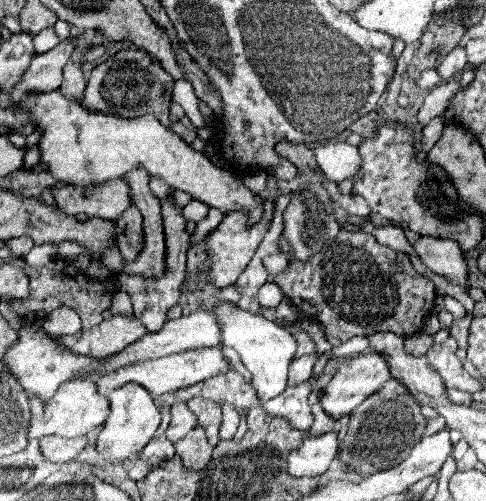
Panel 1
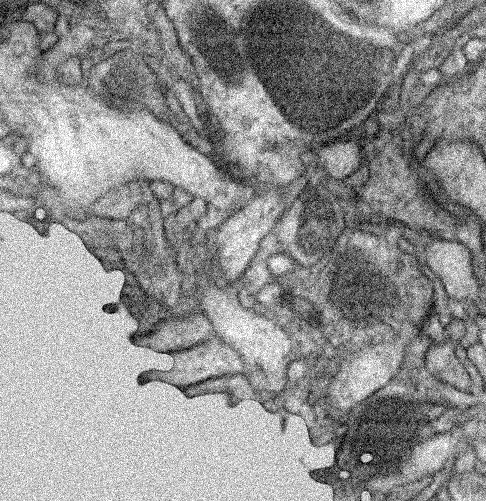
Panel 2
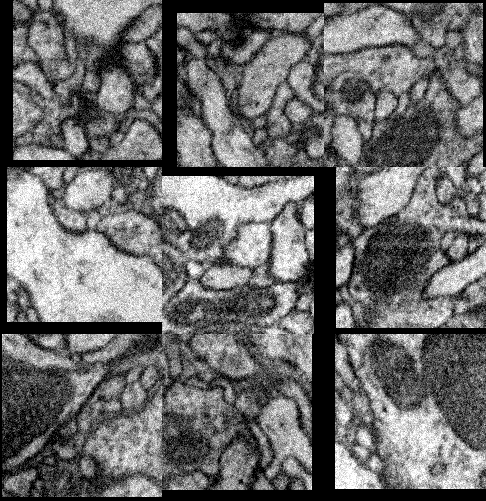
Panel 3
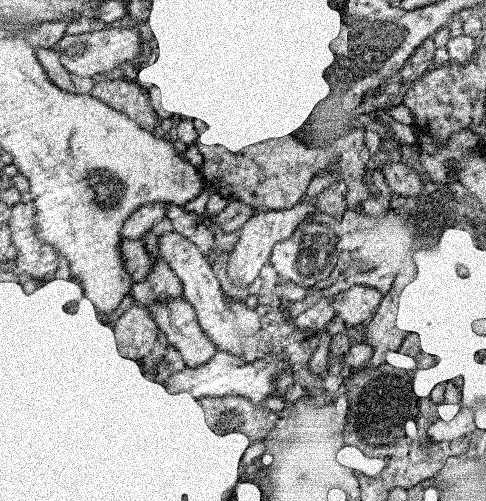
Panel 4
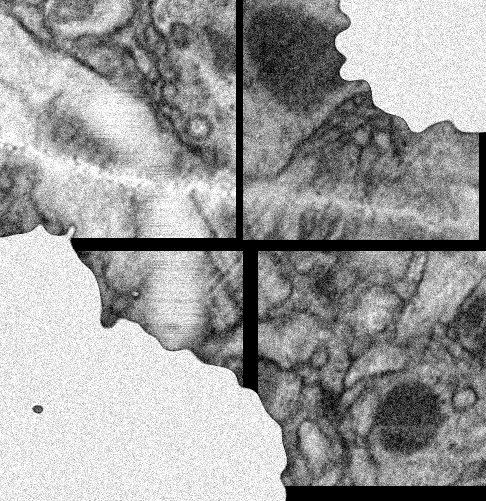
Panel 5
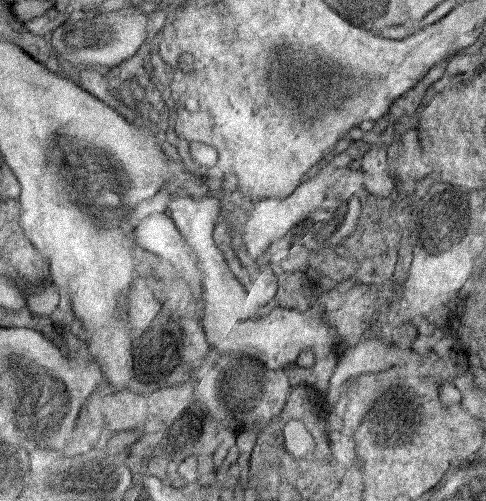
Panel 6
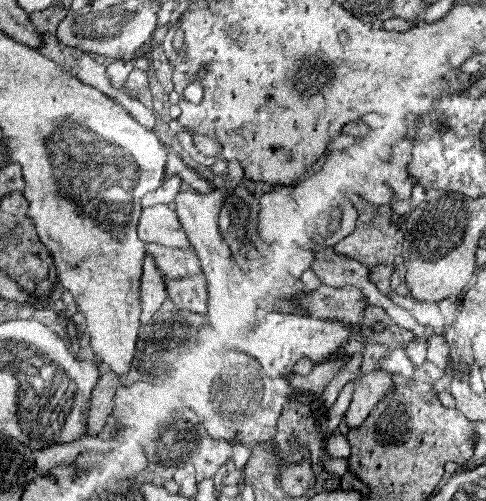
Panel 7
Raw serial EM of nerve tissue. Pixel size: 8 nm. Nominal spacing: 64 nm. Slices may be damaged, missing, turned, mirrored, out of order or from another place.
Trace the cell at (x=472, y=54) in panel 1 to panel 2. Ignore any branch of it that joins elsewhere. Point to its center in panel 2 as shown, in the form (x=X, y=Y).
(x=473, y=50)

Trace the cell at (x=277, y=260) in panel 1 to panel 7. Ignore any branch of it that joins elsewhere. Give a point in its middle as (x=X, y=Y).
(x=334, y=269)

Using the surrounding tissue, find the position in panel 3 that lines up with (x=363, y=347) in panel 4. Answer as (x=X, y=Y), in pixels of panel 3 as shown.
(x=372, y=195)

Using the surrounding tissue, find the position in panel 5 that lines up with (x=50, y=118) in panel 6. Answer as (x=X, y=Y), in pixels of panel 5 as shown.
(x=43, y=89)

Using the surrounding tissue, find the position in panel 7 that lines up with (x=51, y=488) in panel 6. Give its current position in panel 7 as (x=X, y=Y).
(x=57, y=482)

